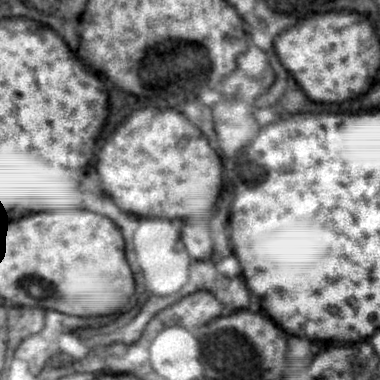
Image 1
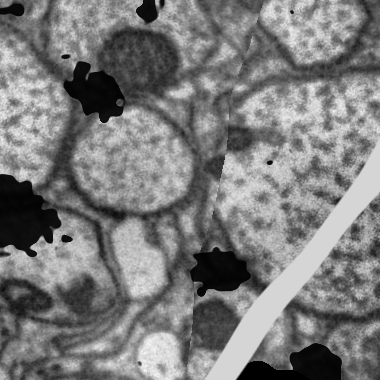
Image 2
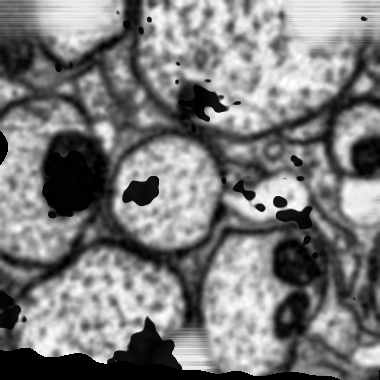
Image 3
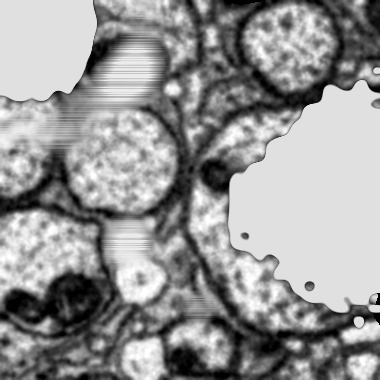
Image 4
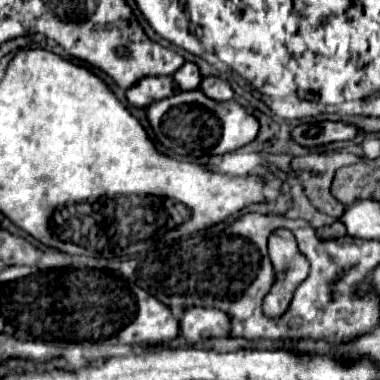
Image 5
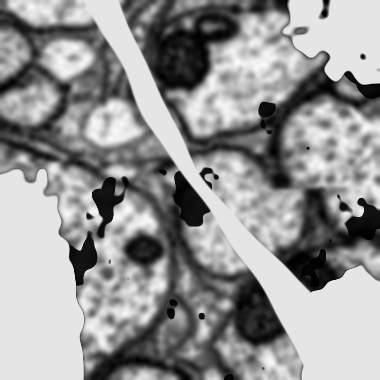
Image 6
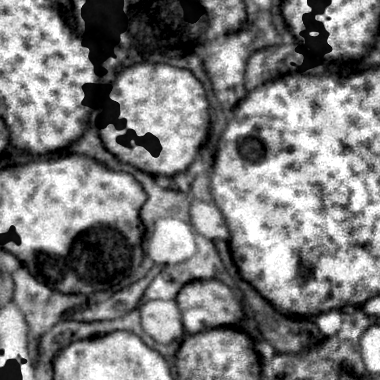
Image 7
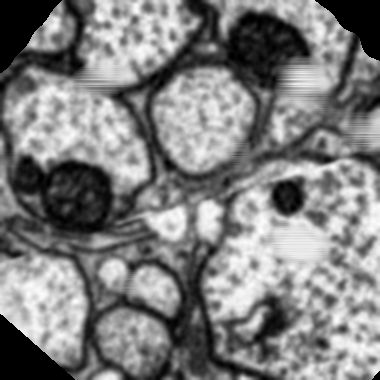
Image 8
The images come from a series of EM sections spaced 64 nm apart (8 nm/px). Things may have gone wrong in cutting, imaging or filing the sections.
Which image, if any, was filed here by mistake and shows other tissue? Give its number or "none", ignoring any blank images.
5

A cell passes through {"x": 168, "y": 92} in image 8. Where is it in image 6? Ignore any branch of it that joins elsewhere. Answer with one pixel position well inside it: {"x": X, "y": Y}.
{"x": 246, "y": 211}

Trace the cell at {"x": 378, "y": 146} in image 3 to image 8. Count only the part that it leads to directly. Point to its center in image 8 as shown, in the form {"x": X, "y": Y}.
{"x": 152, "y": 287}

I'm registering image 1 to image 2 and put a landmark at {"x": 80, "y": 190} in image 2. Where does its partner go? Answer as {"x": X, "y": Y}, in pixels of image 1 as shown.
{"x": 111, "y": 190}

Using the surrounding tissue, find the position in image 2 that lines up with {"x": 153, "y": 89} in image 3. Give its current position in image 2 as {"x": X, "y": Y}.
{"x": 245, "y": 100}

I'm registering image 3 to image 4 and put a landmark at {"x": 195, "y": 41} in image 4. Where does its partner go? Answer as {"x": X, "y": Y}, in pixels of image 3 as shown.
{"x": 56, "y": 101}

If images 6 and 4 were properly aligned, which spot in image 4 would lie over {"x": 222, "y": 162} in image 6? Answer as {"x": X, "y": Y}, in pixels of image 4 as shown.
{"x": 94, "y": 189}

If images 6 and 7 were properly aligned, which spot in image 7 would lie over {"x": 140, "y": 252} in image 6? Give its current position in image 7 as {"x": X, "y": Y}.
{"x": 252, "y": 148}

